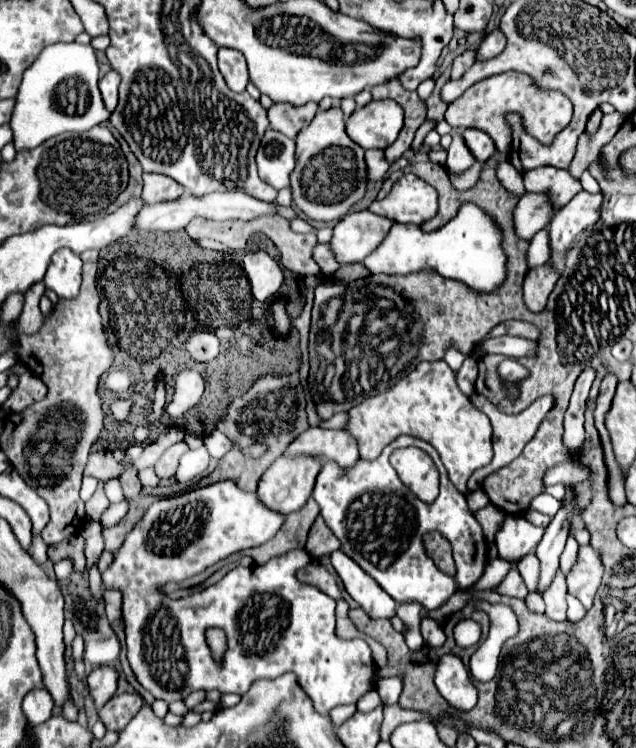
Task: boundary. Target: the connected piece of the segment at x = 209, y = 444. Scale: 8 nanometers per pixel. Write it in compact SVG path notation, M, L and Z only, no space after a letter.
M213 430L209 436L203 438L205 440L205 448L209 450L209 456L213 460L219 460L225 456L225 452L231 448L231 442L225 434L221 434L219 430Z

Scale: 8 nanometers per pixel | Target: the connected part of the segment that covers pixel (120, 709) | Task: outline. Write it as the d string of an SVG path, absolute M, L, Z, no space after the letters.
M115 694L99 710L99 718L107 730L119 732L131 722L131 718L139 712L141 706L143 706L143 698L139 694Z

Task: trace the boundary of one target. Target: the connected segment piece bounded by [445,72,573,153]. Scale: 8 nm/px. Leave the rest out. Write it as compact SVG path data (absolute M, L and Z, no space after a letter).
M503 72L477 82L461 98L451 102L445 112L445 120L453 128L479 128L487 132L495 140L496 150L508 153L512 142L511 128L507 124L507 114L510 112L521 114L527 132L543 144L549 144L569 124L573 106L561 92L539 90L527 74Z

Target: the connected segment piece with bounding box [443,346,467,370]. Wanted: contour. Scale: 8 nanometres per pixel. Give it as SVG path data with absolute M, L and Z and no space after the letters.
M449 346L449 348L445 350L445 356L443 356L443 360L445 360L453 370L457 370L457 368L463 364L465 358L467 358L467 356L465 356L463 352L459 352L457 348L453 348L453 346Z

